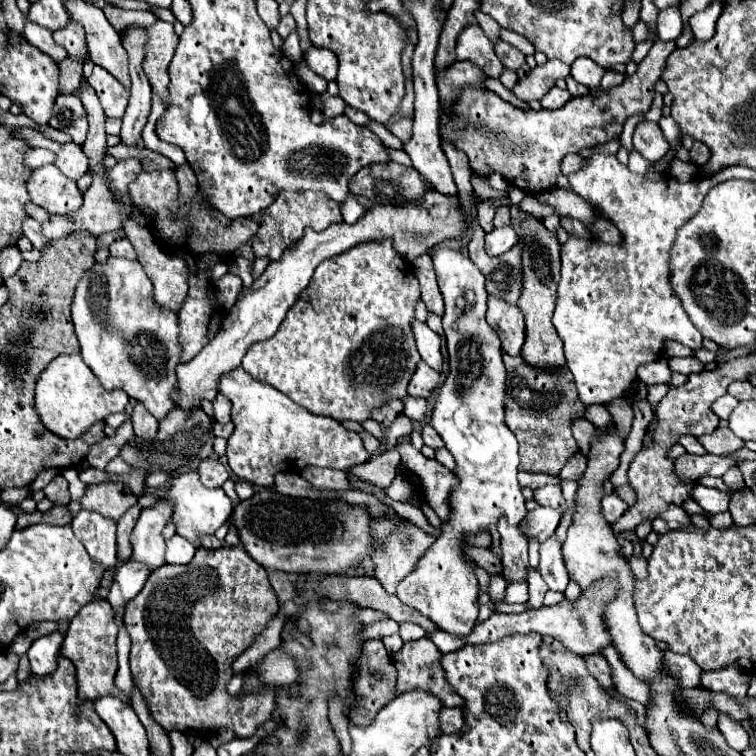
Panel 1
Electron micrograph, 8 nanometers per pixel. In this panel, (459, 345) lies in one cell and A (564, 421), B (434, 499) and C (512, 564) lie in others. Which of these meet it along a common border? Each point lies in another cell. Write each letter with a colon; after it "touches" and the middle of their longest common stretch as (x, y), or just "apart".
A: touches (504, 413)
B: touches (448, 495)
C: touches (506, 522)

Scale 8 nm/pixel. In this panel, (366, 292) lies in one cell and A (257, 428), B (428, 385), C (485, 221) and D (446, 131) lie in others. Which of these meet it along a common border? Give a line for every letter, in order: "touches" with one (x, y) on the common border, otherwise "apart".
A: touches (288, 396)
B: touches (411, 378)
C: apart
D: apart

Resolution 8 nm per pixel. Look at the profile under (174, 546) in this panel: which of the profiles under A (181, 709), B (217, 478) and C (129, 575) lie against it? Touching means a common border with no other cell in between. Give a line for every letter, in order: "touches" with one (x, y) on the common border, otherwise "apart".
A: touches (183, 564)
B: apart
C: apart

